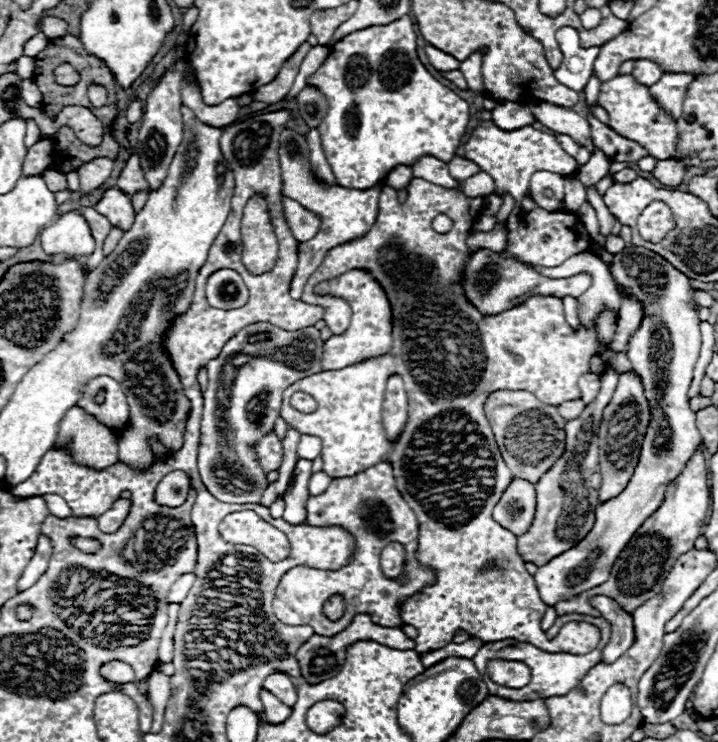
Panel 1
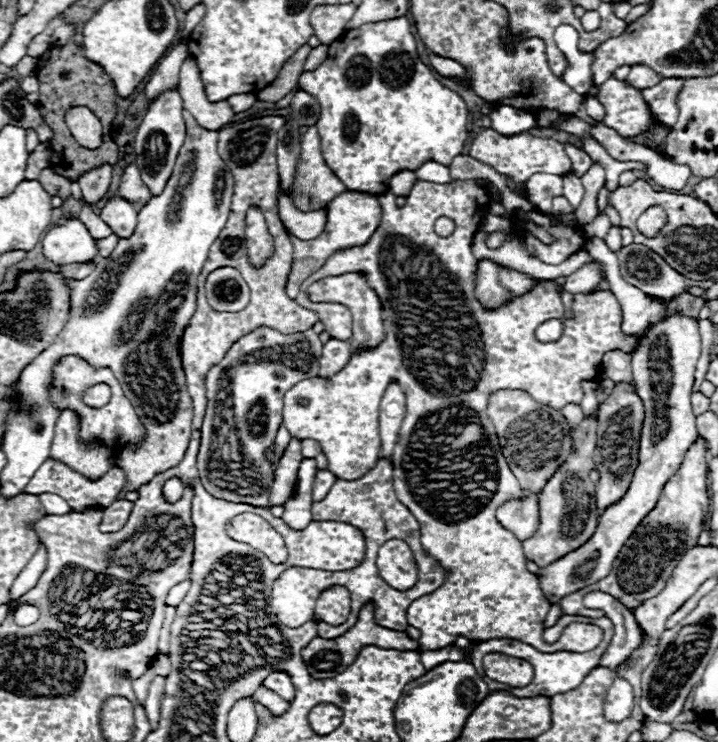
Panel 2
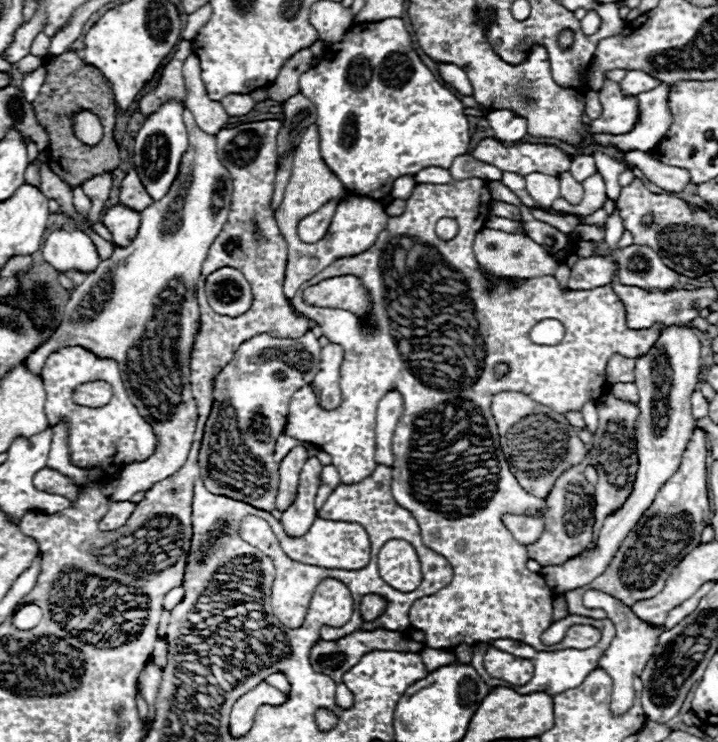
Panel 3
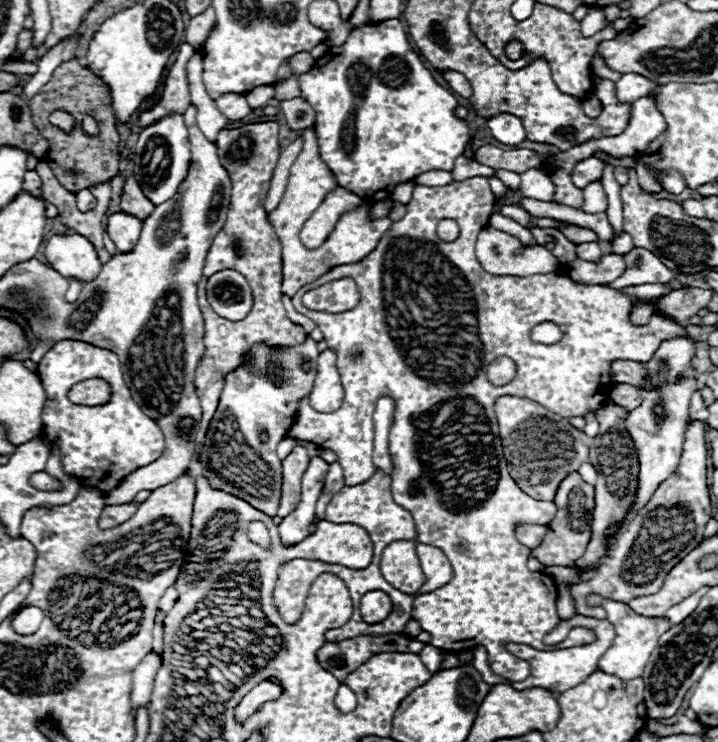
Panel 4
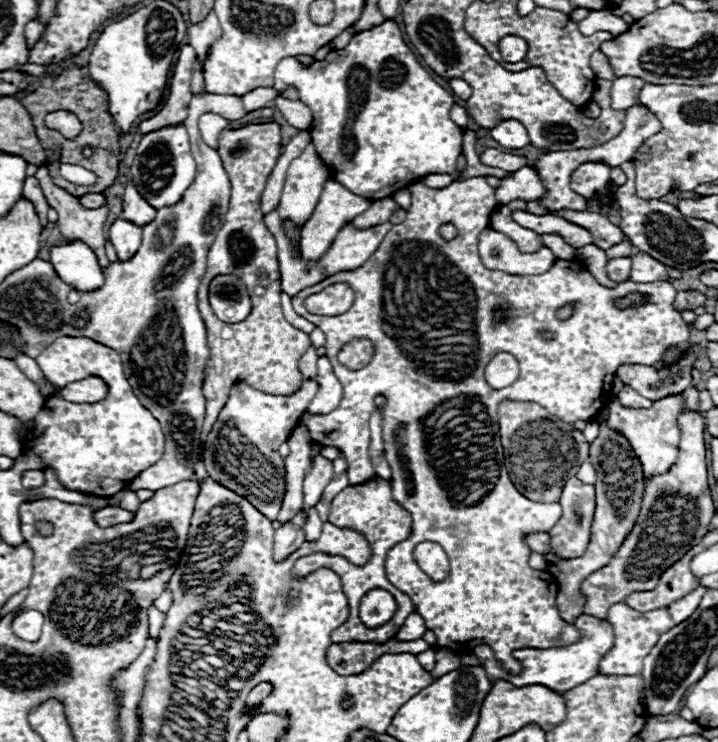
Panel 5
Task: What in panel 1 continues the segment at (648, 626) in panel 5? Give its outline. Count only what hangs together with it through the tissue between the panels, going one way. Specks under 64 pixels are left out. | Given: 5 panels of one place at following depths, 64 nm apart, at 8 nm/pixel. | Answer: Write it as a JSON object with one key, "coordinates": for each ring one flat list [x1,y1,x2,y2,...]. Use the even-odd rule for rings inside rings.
{"coordinates":[[592,596,590,604,602,612,602,618,610,620,612,626,612,636,610,642,606,644,604,652,602,652,602,662,612,664,616,662,636,640,634,636,634,622,632,622,632,614,626,612,620,604,616,604,614,600,610,600,608,596],[614,684,612,688,608,688,606,696,602,698,600,712,602,712,602,720,606,724,624,722,632,712,632,694,630,694,628,686]]}

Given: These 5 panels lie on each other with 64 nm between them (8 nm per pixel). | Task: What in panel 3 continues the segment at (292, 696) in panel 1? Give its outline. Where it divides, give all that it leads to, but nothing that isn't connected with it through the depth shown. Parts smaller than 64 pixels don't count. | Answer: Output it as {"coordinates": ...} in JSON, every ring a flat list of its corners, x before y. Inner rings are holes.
{"coordinates":[[281,673,271,674,265,679,265,682,271,686,274,686,275,688,278,688,278,690,286,696,290,693,290,684,287,678]]}

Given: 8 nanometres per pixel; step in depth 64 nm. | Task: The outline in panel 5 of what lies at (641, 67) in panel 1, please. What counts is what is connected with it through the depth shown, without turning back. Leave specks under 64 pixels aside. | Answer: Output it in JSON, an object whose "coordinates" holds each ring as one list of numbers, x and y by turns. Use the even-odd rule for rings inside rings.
{"coordinates":[[630,76,616,78,612,82,612,90,610,90,610,106,614,110,626,110,626,108,630,108,634,104,634,100,636,100,638,90,642,88,642,82,644,80,630,78]]}

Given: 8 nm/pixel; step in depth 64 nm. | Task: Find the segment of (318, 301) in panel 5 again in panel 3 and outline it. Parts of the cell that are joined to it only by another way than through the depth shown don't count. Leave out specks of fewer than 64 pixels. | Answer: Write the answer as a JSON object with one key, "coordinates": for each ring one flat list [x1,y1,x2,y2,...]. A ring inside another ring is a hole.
{"coordinates":[[356,276,328,278,304,290,304,302,318,308,342,308,358,316,366,316,370,298]]}

